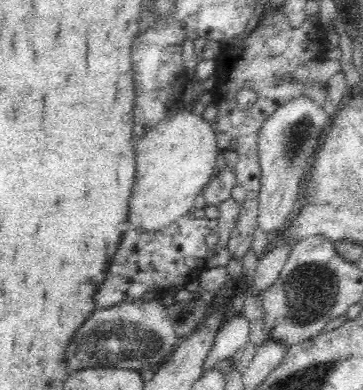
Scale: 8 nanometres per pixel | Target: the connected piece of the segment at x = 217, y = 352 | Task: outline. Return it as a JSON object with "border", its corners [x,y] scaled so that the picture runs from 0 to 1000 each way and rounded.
{"border":[[[672,808],[634,810],[628,823],[617,826],[614,838],[595,856],[584,897],[573,903],[556,933],[556,956],[590,944],[595,928],[634,921],[650,897],[661,897],[678,882],[689,846],[683,831],[683,818]]]}

